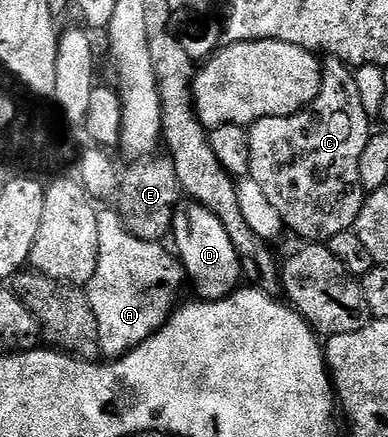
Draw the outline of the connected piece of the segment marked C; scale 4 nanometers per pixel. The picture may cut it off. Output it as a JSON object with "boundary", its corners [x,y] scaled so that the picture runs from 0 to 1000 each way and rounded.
{"boundary":[[[907,183],[897,192],[897,211],[845,211],[830,206],[809,224],[809,233],[799,233],[794,245],[773,256],[763,256],[753,265],[729,265],[727,270],[675,270],[665,279],[655,279],[637,295],[639,334],[644,357],[644,380],[639,382],[639,403],[655,416],[665,416],[665,428],[675,432],[675,444],[686,444],[696,471],[706,471],[706,481],[716,481],[716,490],[727,499],[735,524],[784,554],[843,554],[851,545],[861,545],[861,535],[881,535],[884,531],[905,531],[918,519],[918,501],[923,499],[923,481],[933,481],[938,469],[941,437],[928,421],[923,407],[923,362],[933,362],[933,343],[943,343],[943,325],[954,309],[948,295],[948,256],[938,249],[938,229],[928,222],[928,192],[918,183]]]}

